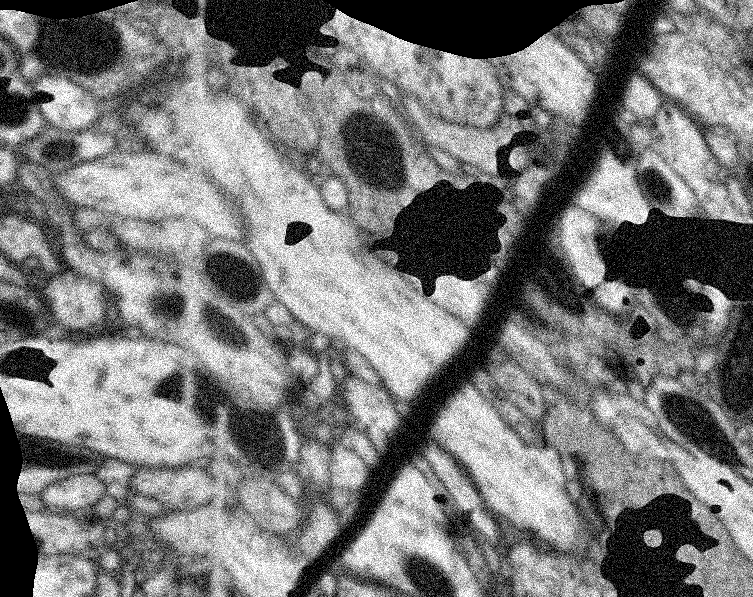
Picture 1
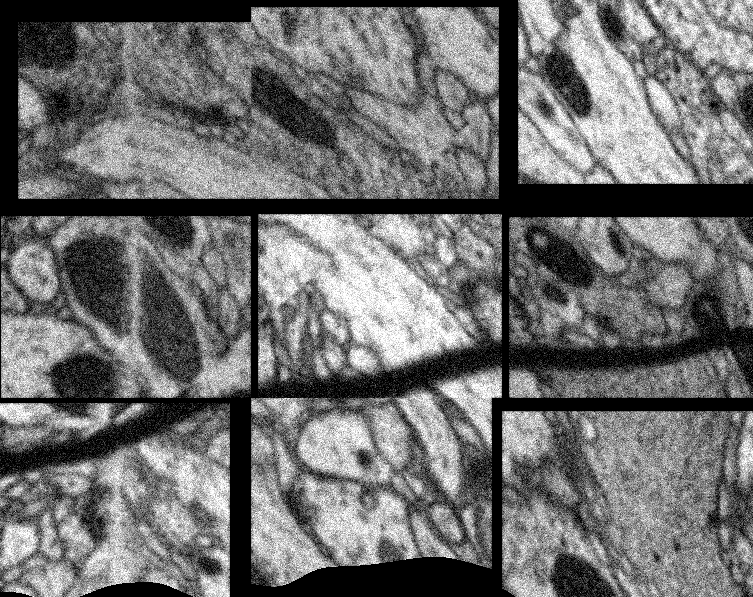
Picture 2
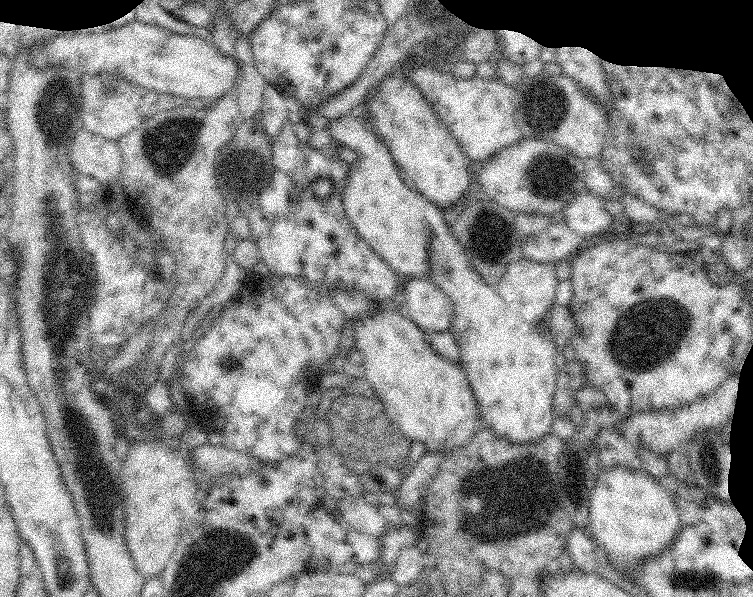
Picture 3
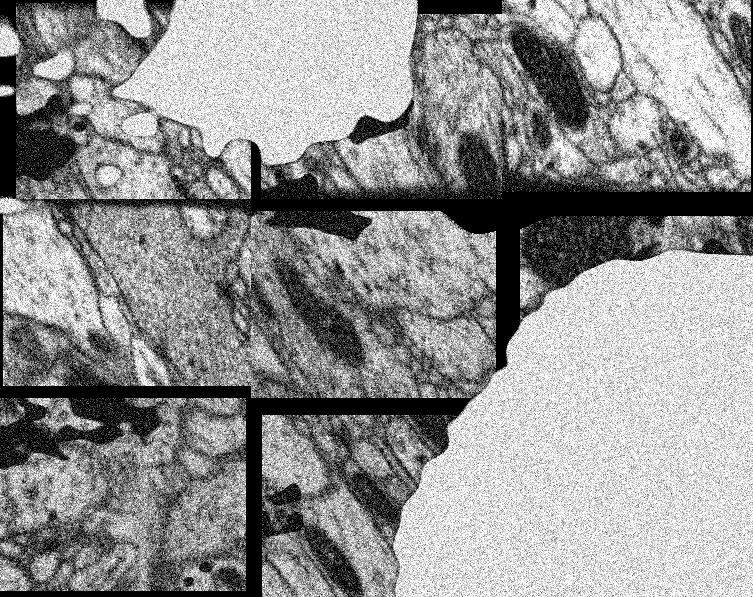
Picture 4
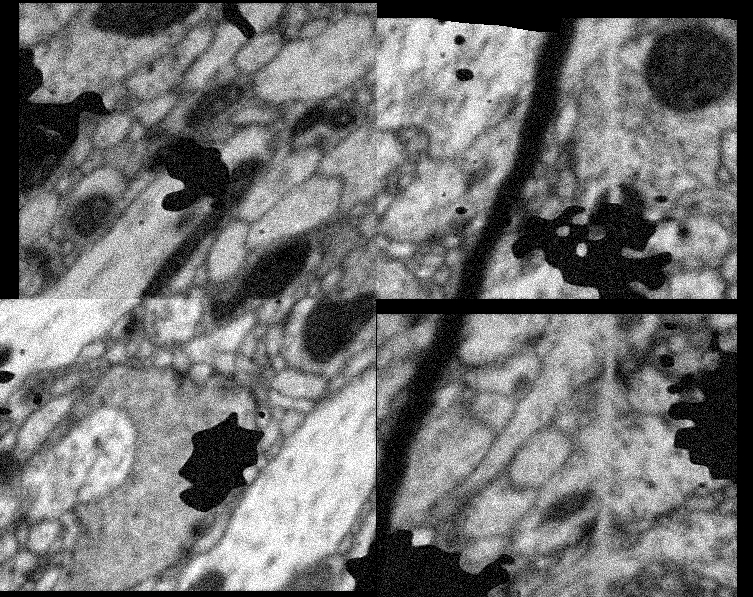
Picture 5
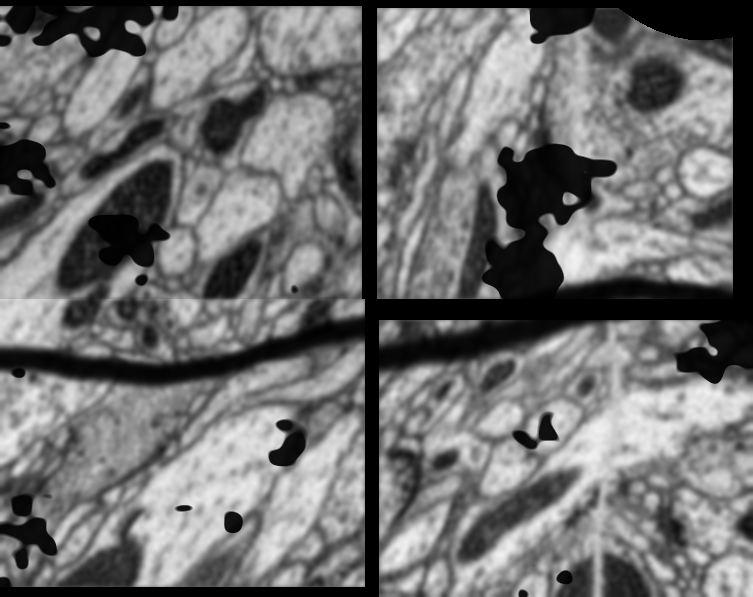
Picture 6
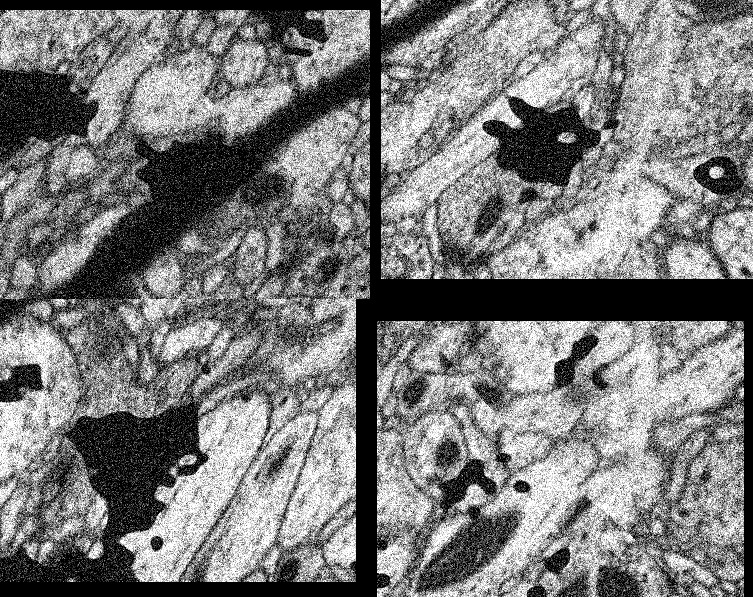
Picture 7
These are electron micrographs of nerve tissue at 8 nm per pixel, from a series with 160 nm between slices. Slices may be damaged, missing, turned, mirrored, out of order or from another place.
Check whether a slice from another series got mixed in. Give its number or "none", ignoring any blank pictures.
3

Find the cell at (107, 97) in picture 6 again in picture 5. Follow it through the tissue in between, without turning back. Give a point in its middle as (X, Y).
(259, 10)

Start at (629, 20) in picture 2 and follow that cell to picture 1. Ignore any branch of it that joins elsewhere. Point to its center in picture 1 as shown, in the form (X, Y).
(644, 102)

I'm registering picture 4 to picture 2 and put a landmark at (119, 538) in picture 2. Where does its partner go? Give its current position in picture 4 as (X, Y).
(147, 565)

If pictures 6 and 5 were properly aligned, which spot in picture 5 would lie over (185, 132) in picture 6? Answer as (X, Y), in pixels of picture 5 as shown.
(266, 144)

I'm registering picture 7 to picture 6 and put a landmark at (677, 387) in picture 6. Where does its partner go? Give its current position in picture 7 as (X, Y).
(718, 423)

